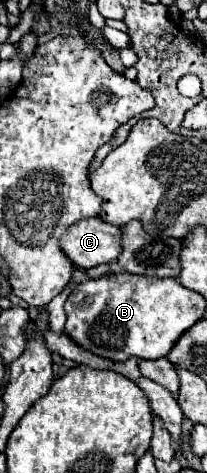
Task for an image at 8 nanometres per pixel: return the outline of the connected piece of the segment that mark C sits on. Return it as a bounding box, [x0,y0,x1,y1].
[59,217,119,269]

